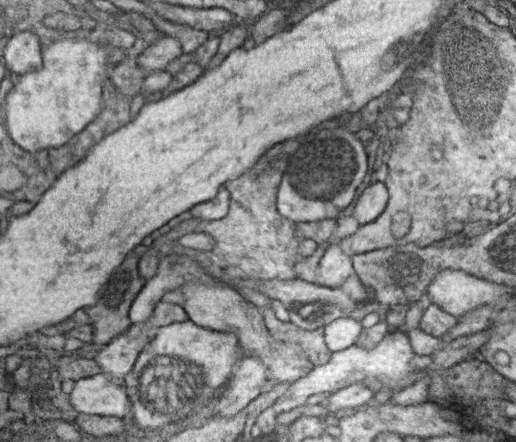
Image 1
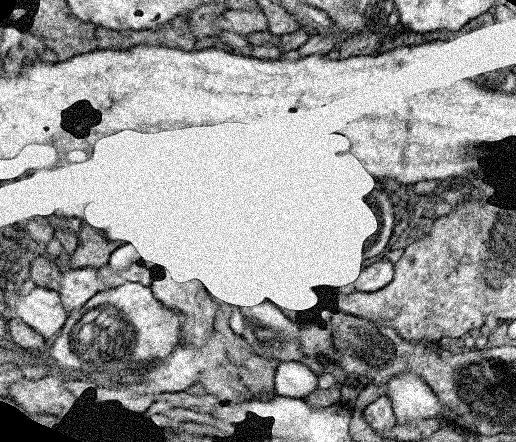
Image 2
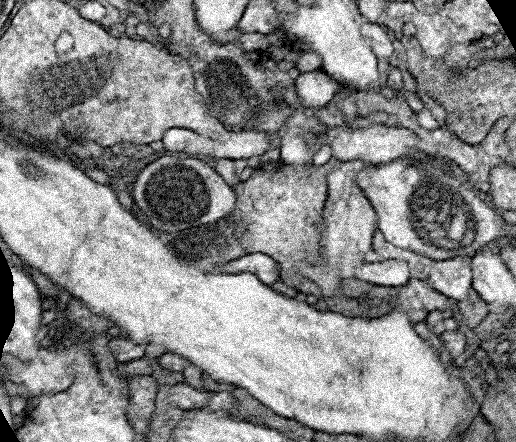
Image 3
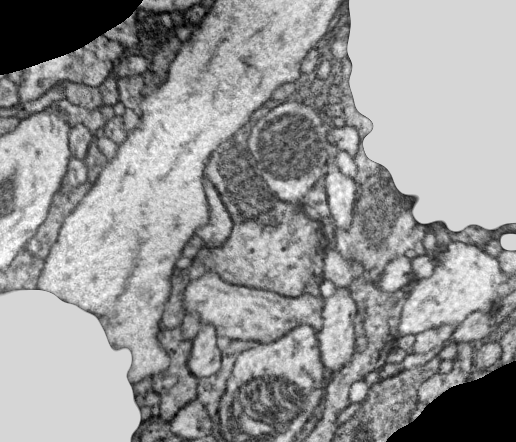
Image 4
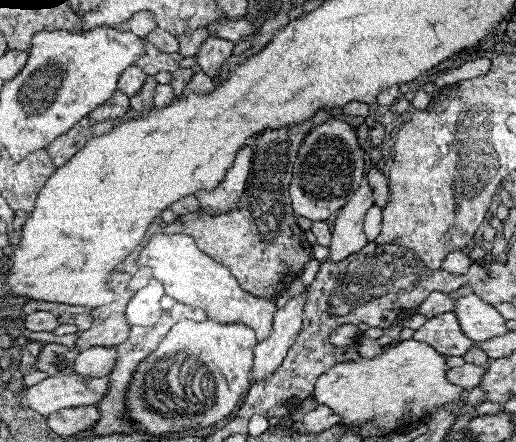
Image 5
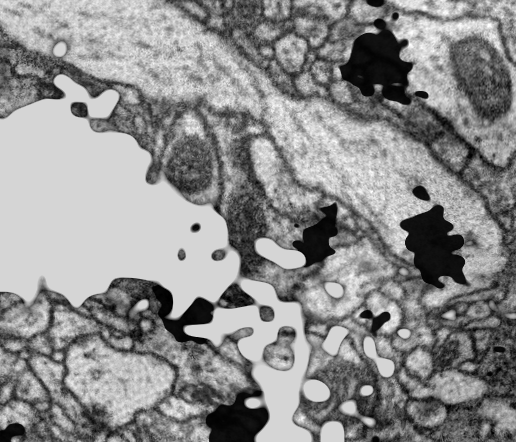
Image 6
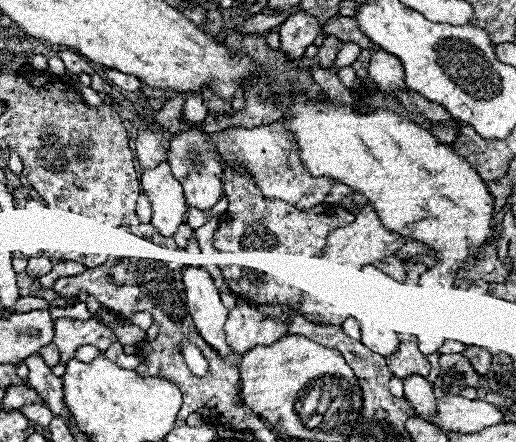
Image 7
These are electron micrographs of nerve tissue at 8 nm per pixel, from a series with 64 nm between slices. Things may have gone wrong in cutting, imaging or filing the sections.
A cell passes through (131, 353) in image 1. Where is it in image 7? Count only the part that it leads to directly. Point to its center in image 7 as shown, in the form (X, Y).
(421, 397)

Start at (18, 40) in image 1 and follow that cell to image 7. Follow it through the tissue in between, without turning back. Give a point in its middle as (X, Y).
(508, 53)

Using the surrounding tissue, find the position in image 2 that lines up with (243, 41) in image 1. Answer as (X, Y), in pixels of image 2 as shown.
(329, 49)

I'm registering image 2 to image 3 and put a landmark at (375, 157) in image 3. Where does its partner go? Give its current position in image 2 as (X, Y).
(190, 349)

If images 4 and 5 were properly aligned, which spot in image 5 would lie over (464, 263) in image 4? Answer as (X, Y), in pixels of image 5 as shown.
(408, 360)

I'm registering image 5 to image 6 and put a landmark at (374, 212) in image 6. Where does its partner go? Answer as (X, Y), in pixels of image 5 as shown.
(145, 206)

